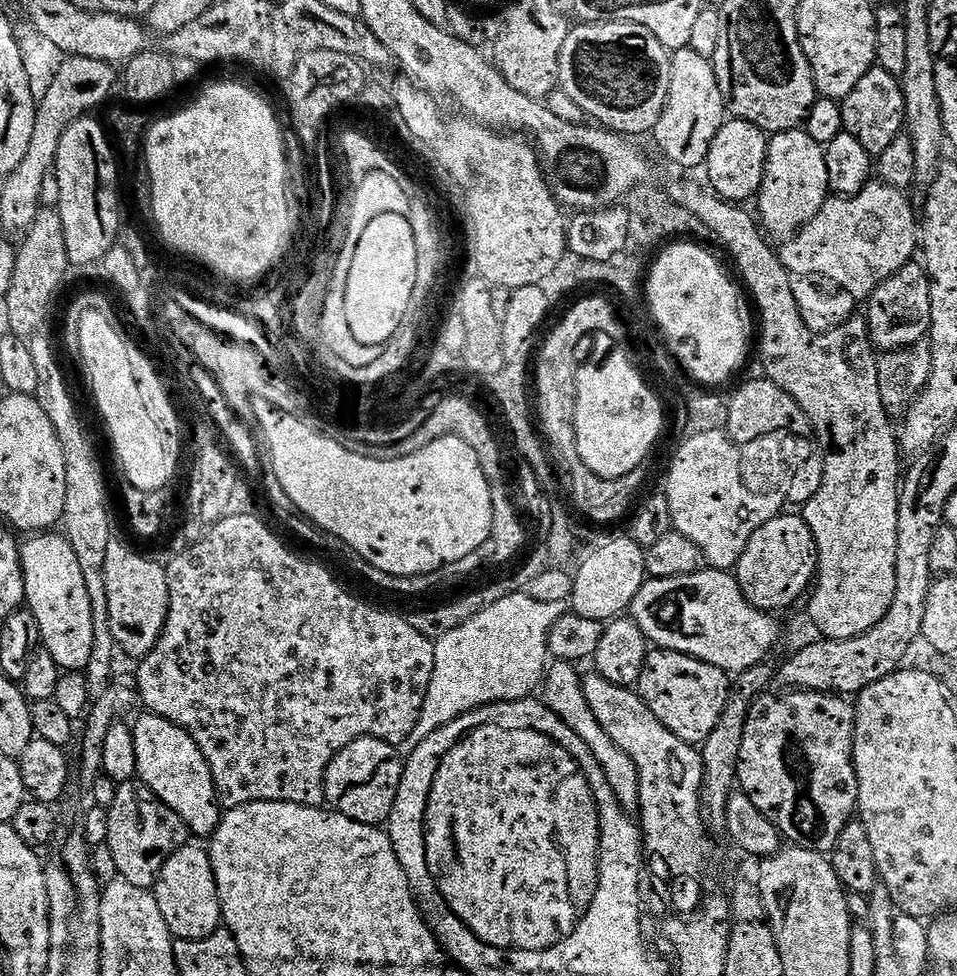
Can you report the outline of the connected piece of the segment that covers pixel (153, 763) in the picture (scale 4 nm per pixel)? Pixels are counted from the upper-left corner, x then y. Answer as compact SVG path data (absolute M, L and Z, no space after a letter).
M144 714L134 724L132 737L139 783L149 788L166 806L170 806L170 810L182 818L193 837L211 837L220 824L222 805L216 799L216 783L210 766L192 735L166 718Z

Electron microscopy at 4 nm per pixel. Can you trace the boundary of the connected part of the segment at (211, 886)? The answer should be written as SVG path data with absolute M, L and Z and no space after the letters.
M185 846L179 848L162 866L156 879L154 895L166 926L176 940L201 940L221 927L220 895L212 869L212 858L207 851Z

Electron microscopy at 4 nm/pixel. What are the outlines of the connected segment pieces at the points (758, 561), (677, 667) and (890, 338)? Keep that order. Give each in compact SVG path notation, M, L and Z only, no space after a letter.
M778 514L763 524L750 538L734 569L744 597L755 608L761 608L769 614L776 614L779 608L790 607L800 595L803 597L809 591L817 572L816 543L810 526L800 514Z
M649 651L644 660L638 691L650 706L654 718L662 722L665 732L682 738L682 742L700 746L718 727L728 705L729 673L681 652Z
M913 262L895 272L889 280L882 282L882 286L873 290L866 301L866 319L870 339L877 349L908 350L928 336L932 325L931 287L932 281L928 279L923 263Z

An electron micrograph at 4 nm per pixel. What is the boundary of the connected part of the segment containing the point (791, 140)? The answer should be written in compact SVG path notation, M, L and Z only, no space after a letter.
M806 130L777 132L769 139L764 181L758 193L758 216L765 225L776 224L772 232L779 238L795 236L798 229L809 224L830 199L824 151L825 145L814 142Z

